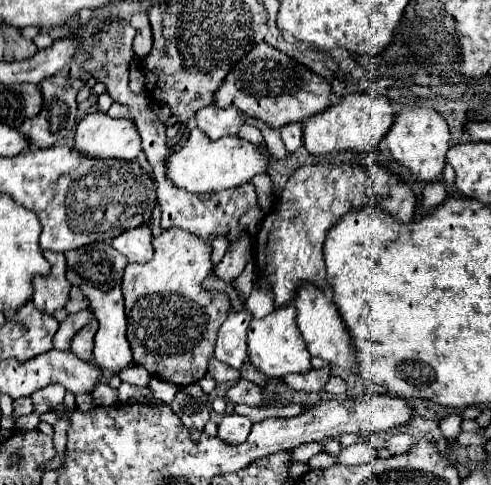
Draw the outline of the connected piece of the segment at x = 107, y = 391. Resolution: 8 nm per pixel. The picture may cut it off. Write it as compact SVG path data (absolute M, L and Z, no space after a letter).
M97 383L91 391L91 397L99 403L99 405L115 405L117 403L117 389L111 389L109 385L101 385Z

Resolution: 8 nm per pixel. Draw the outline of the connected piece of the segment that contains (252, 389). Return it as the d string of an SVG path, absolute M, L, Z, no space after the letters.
M239 379L235 385L231 385L227 391L227 399L231 403L245 403L245 405L263 405L265 403L265 395L259 389L259 385L251 383L247 379Z

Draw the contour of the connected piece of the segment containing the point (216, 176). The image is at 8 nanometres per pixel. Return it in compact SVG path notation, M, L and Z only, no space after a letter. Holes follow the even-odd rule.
M193 129L185 147L167 157L167 179L189 193L205 191L223 191L251 181L251 177L263 173L271 163L269 155L263 155L253 143L241 137L221 137L211 141L203 131ZM211 187L211 189L209 189Z

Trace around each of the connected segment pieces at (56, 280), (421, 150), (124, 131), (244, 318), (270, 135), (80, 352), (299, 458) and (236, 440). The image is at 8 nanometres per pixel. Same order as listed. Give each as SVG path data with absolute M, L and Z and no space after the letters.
M45 251L43 255L51 263L53 269L51 269L51 275L33 279L33 285L35 285L33 303L39 311L53 315L55 311L59 311L67 305L67 295L71 291L71 283L65 277L65 273L67 273L65 255L53 253L53 251Z
M401 107L397 109L397 119L389 133L385 135L385 141L391 149L393 159L405 167L415 179L433 183L443 173L447 161L445 155L449 151L449 125L447 121L431 107Z
M87 113L75 129L75 149L93 159L133 159L141 151L141 137L129 119L113 119L107 113Z
M241 309L239 313L229 313L227 321L217 333L215 357L233 369L241 369L247 361L247 327L251 315Z
M263 121L261 123L255 123L255 127L259 127L259 131L263 133L263 139L267 143L269 155L273 159L285 159L285 157L289 157L289 153L285 151L285 145L281 141L281 131L279 129L269 129Z
M89 323L89 325L85 325L77 335L75 335L75 339L71 341L71 351L79 357L79 359L83 359L83 361L91 361L93 359L93 337L95 337L95 331L99 329L99 323Z
M305 443L303 447L295 447L295 449L289 451L291 465L295 465L295 463L307 463L317 453L323 453L323 443Z
M227 413L223 417L223 421L217 425L219 439L223 439L225 443L231 443L231 445L239 445L247 439L251 427L253 427L253 421L249 417L237 415L237 413Z

